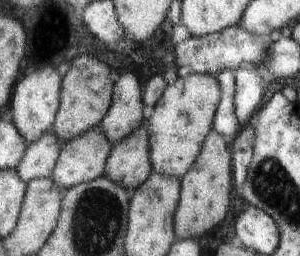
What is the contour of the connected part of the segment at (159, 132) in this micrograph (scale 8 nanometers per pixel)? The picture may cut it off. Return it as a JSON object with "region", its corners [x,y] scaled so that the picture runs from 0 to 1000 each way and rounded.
{"region":[[[633,277],[620,305],[593,297],[577,328],[557,336],[490,484],[510,664],[540,688],[607,699],[607,688],[647,648],[687,531],[710,500],[733,383],[733,328],[707,289]]]}

